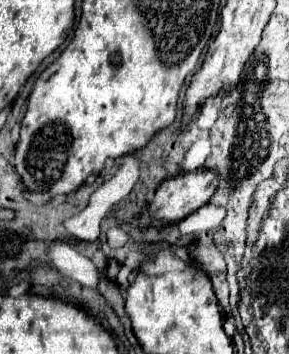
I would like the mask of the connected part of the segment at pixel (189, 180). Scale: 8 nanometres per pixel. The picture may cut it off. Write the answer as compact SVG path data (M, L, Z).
M202 168L172 176L156 190L154 200L148 204L148 212L154 220L176 224L208 202L216 190L216 182L220 182L216 174Z

